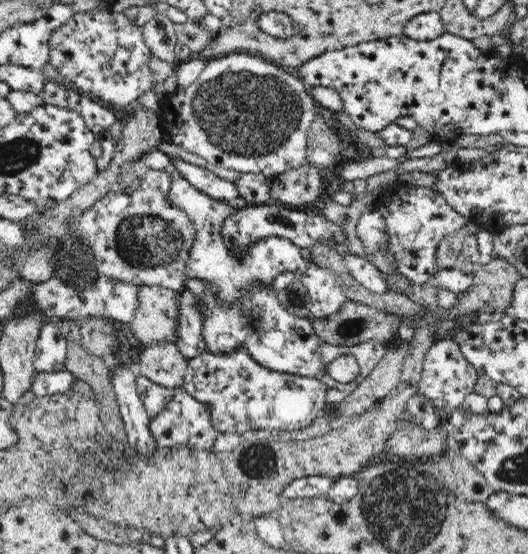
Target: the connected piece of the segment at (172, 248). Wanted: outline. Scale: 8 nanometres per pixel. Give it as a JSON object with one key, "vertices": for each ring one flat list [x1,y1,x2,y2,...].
{"vertices":[[149,169,144,178,139,178,139,187,131,194,116,191,99,199,83,215,75,218,69,229,69,238,79,238,92,254,91,266,95,276,107,276,112,280,125,281,137,286,161,286,180,294,186,290,186,267,190,258,191,248,197,239,197,229,180,207,170,197,172,179,170,171]]}

